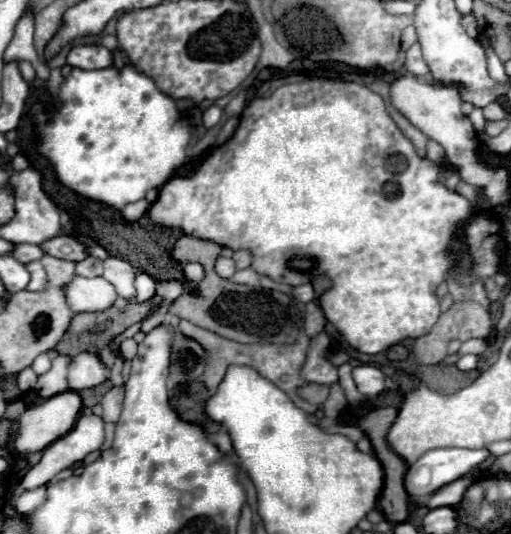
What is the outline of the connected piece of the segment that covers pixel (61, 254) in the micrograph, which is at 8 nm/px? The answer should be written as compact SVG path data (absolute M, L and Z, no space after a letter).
M57 236L57 238L51 238L49 242L43 242L41 248L55 256L55 258L65 258L65 260L85 260L89 256L87 252L87 246L81 244L79 240L71 238L71 236Z

